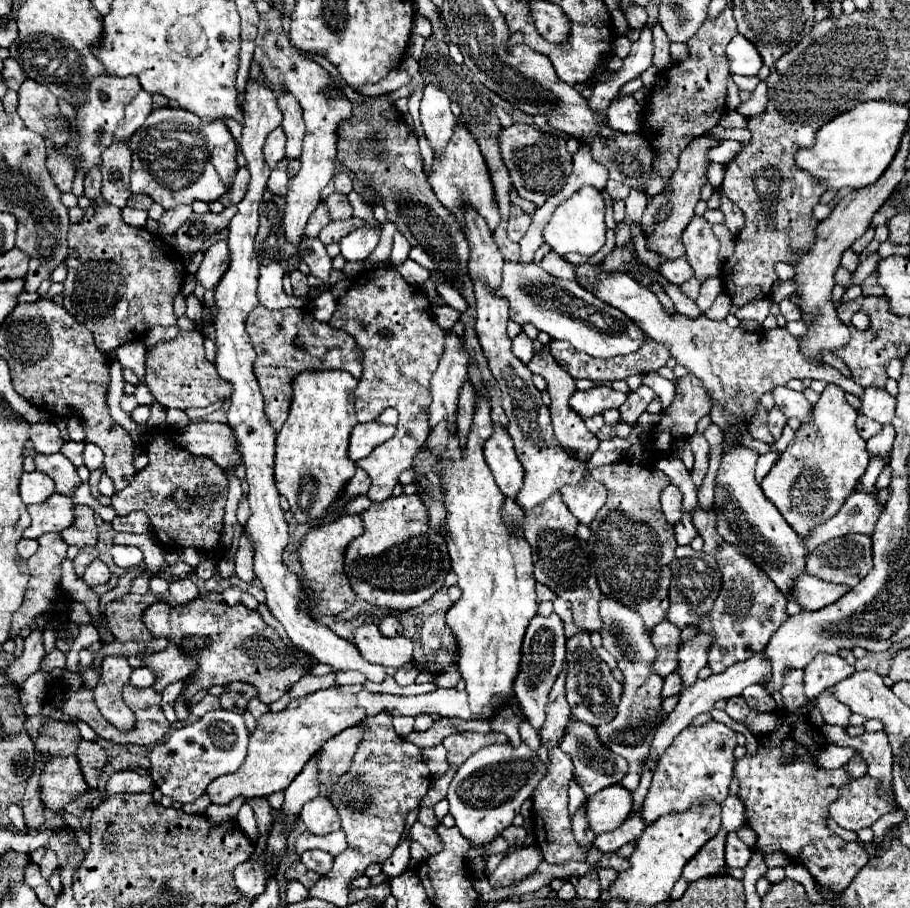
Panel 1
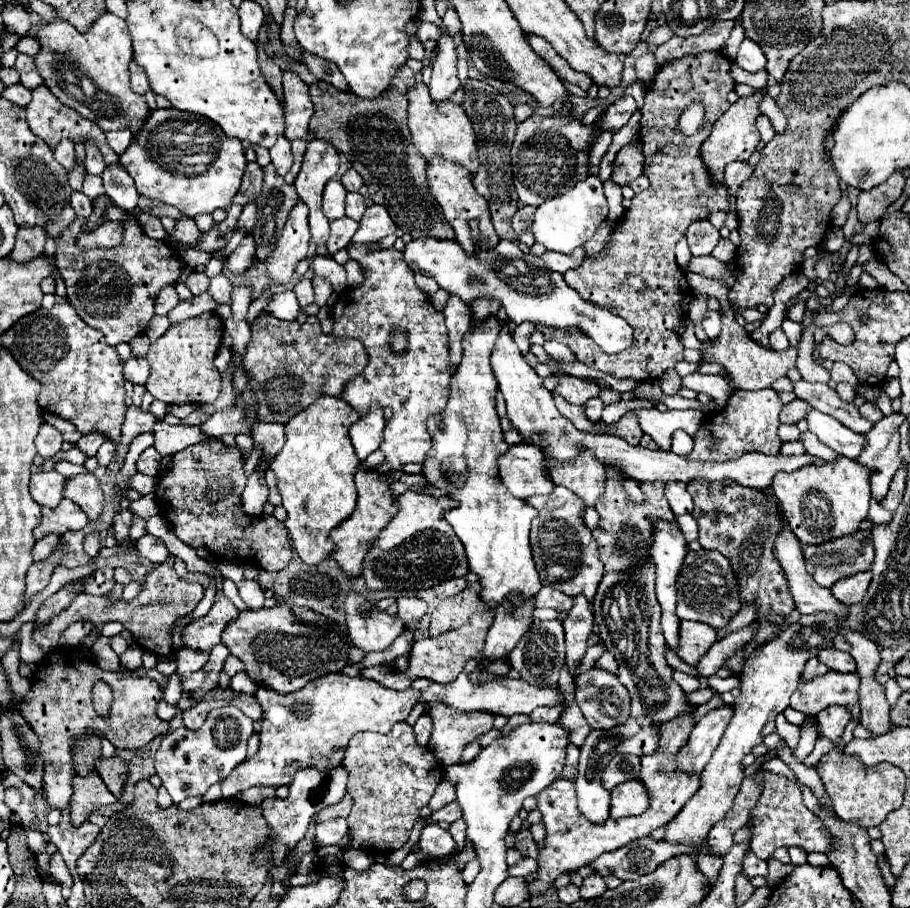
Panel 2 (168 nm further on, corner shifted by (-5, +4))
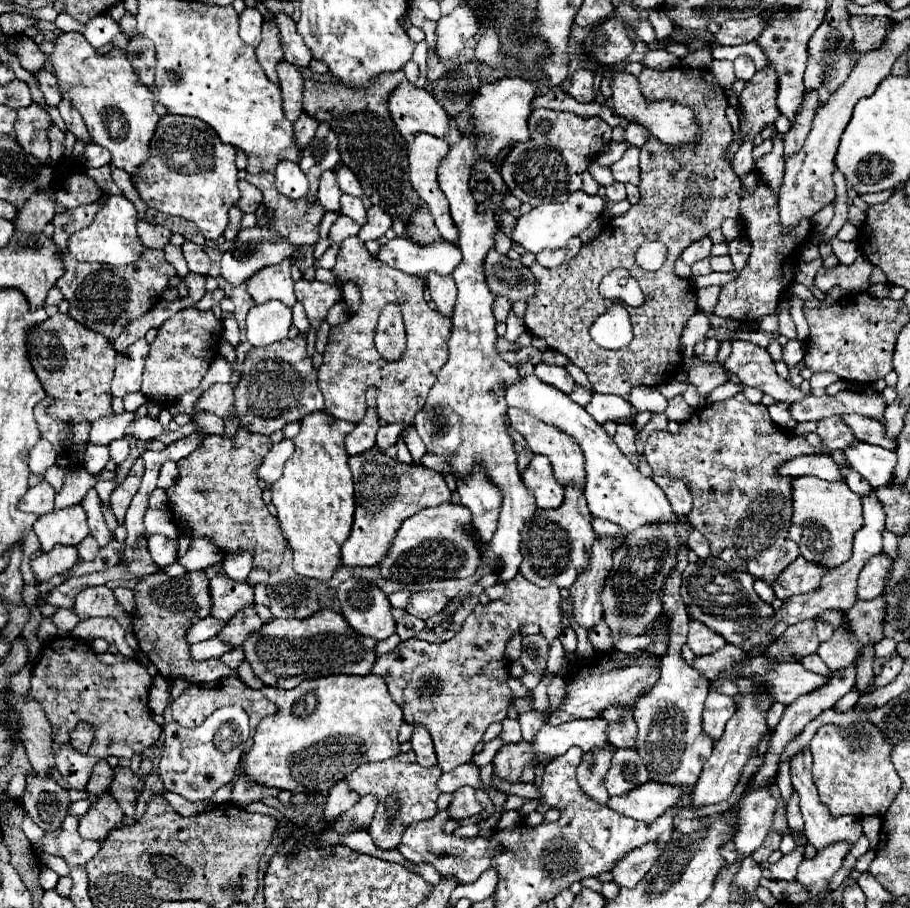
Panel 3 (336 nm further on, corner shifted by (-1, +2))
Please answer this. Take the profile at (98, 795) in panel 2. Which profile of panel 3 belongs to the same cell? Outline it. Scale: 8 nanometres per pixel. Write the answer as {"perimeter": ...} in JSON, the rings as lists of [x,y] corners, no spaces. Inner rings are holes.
{"perimeter":[[[106,793],[90,807],[90,811],[84,817],[80,817],[78,831],[82,839],[104,841],[112,829],[120,827],[122,821],[124,821],[124,813],[120,811],[120,805],[110,793]]]}

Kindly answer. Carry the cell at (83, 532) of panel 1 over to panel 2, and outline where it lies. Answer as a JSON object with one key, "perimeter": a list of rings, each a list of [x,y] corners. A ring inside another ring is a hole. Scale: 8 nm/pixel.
{"perimeter":[[[98,533],[86,535],[86,539],[84,539],[84,551],[86,551],[90,557],[96,557],[98,549],[100,549],[100,535],[98,535]]]}

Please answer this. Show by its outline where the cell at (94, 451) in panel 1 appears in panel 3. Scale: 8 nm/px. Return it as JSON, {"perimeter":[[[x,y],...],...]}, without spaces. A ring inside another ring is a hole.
{"perimeter":[[[118,439],[114,443],[110,443],[110,453],[112,453],[112,461],[116,465],[120,465],[126,457],[128,457],[128,451],[130,451],[130,445],[126,439]]]}

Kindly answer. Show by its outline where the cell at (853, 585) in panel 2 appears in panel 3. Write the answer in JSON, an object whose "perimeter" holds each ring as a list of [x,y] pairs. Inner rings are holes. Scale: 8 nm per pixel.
{"perimeter":[[[886,553],[874,555],[868,559],[866,567],[860,571],[858,577],[858,599],[874,599],[884,593],[886,579],[892,569],[892,559]]]}

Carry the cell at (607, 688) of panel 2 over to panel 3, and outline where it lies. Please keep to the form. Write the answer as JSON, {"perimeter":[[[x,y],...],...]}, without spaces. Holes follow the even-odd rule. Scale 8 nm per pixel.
{"perimeter":[[[604,711],[602,719],[610,719],[610,743],[620,749],[620,747],[634,747],[636,745],[636,733],[638,727],[634,723],[632,711]]]}

